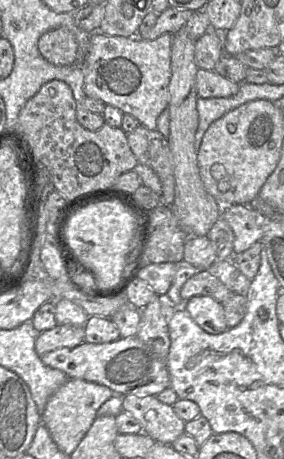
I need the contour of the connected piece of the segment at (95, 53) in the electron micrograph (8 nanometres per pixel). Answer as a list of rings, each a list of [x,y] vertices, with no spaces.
[[[100,31],[91,33],[85,60],[86,97],[99,99],[133,116],[147,129],[157,130],[158,118],[170,103],[172,43],[172,34],[145,40],[140,37],[108,36]]]

